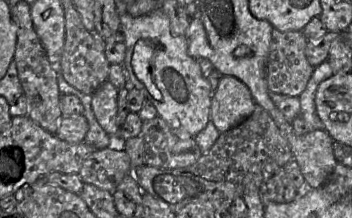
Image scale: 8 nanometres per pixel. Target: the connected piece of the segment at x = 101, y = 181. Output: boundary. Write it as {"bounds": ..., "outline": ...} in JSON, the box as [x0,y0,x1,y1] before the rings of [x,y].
{"bounds":[78,147,132,195],"outline":[[[107,147],[90,154],[78,173],[84,184],[92,184],[112,195],[127,174],[132,172],[126,151]]]}

